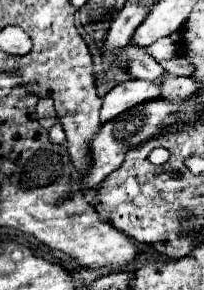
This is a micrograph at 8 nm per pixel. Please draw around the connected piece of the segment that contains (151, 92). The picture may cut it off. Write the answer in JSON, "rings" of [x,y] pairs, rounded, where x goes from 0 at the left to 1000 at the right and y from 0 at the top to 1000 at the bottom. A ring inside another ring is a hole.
{"rings":[[[623,276],[574,290],[515,338],[495,372],[495,421],[534,421],[593,386],[730,345],[789,338],[789,283],[711,283],[711,276]]]}

